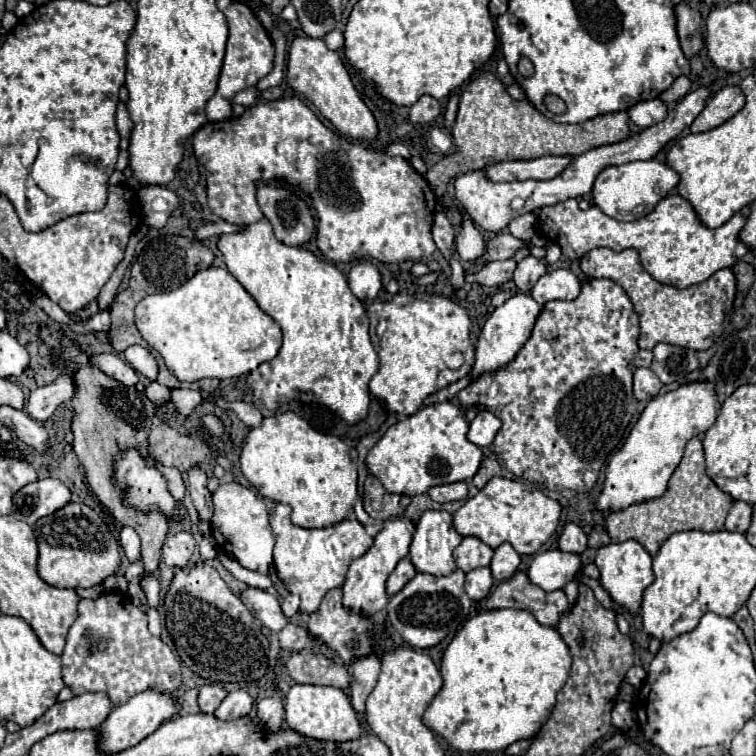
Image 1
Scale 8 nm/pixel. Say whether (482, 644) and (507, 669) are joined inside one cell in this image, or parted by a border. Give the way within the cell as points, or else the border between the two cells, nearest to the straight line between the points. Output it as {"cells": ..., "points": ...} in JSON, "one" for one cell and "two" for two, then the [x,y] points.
{"cells":"one","points":[[496,658]]}

